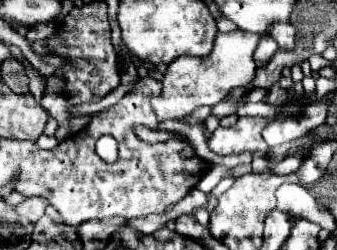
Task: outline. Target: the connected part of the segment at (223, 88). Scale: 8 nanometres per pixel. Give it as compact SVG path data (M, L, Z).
M242 30L218 32L214 48L206 58L182 56L182 58L176 58L172 64L168 64L168 70L164 72L164 80L162 80L162 86L164 86L162 94L160 94L160 98L154 98L154 102L152 102L158 120L184 118L198 106L218 104L222 98L226 98L230 94L232 88L250 84L254 80L254 72L256 72L252 54L254 54L258 42L266 34L268 32L246 36L246 32L242 32Z

